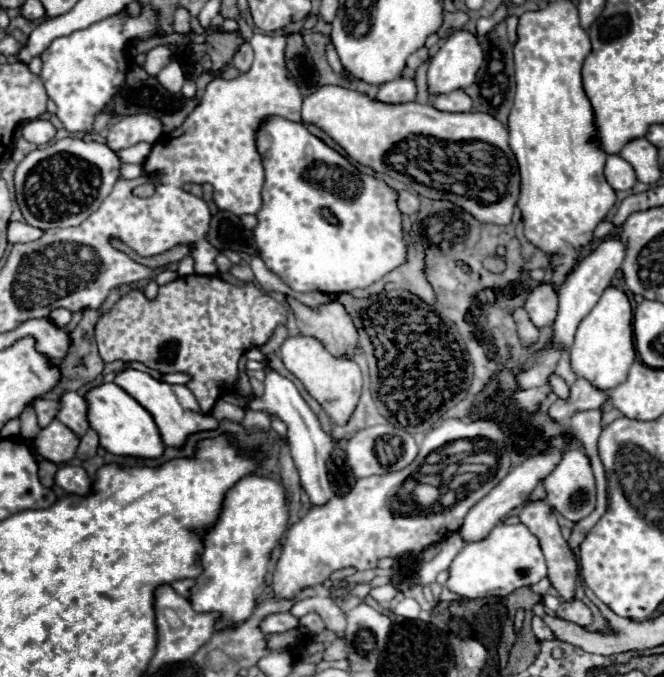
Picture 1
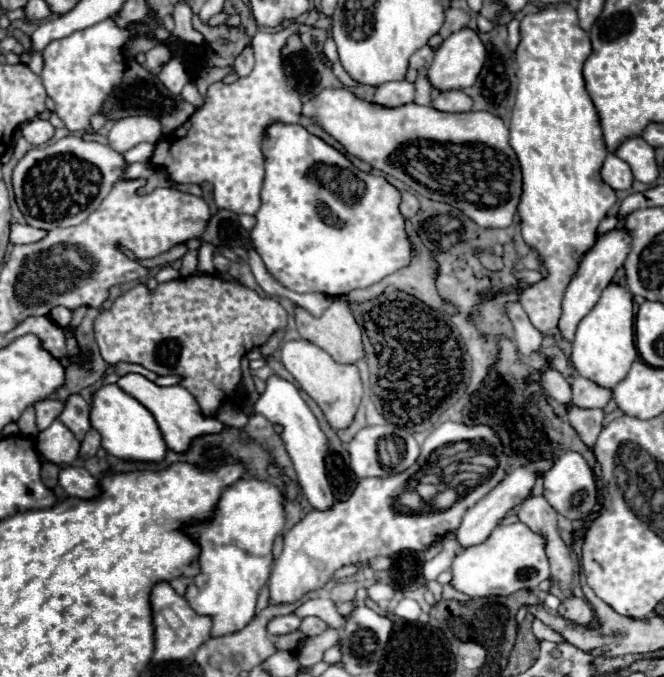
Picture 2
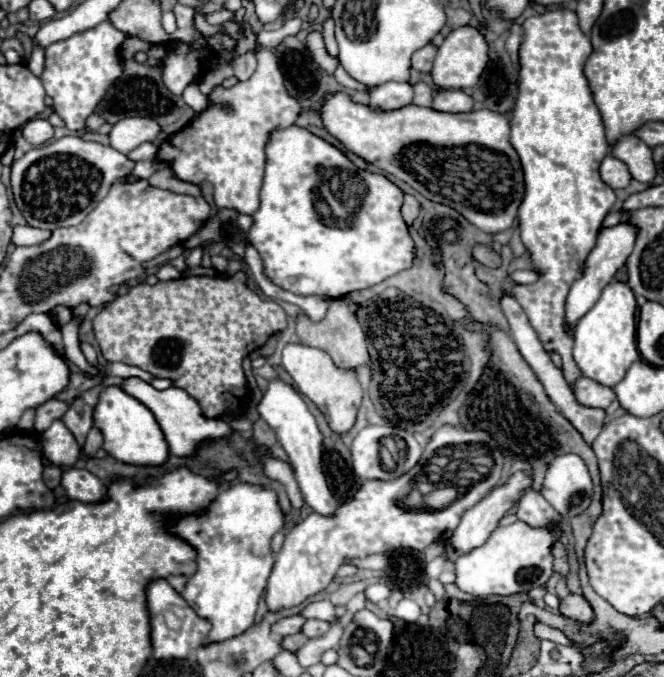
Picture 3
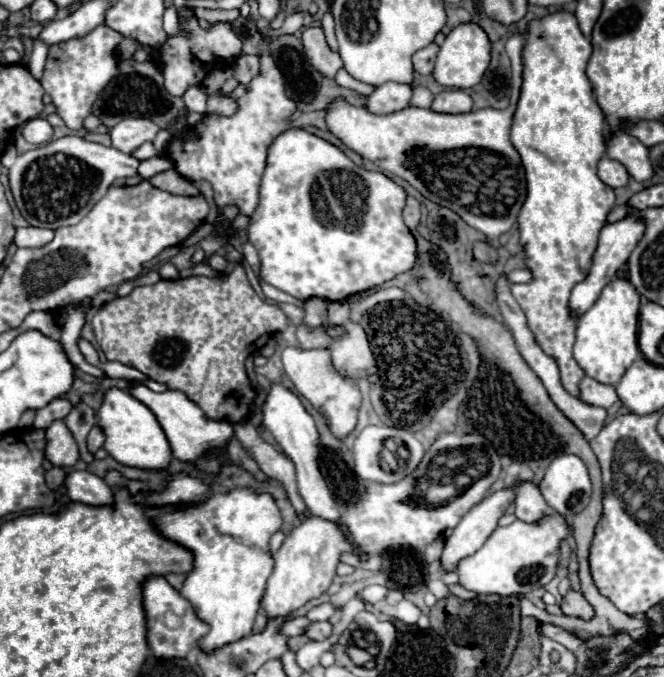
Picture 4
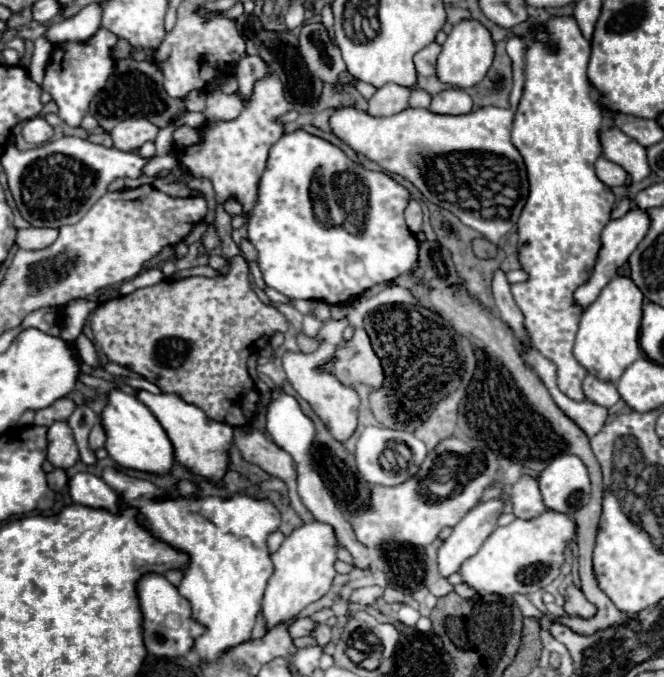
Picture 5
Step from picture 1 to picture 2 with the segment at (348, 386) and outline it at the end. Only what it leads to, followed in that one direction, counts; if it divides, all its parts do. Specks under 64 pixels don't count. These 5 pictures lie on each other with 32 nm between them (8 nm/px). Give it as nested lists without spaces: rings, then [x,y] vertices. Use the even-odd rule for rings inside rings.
[[[292,340],[282,346],[282,364],[296,378],[300,388],[320,406],[328,424],[334,430],[344,430],[352,424],[358,404],[362,400],[362,382],[356,366],[336,364],[322,348],[312,346],[306,340]]]

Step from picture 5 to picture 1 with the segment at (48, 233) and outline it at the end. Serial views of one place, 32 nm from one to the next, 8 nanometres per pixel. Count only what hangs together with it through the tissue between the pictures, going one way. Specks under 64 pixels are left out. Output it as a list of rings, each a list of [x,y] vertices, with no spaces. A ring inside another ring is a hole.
[[[10,222],[8,226],[8,242],[10,244],[24,244],[24,242],[34,242],[42,236],[44,232],[40,228],[32,228],[26,222]]]

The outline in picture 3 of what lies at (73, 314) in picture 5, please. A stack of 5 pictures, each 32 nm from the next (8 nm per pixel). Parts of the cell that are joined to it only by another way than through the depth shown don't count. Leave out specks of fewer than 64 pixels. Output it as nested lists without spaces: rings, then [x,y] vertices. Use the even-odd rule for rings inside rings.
[[[72,316],[70,322],[60,328],[60,330],[62,330],[62,342],[64,342],[64,356],[66,356],[66,360],[68,360],[74,368],[78,368],[78,370],[82,370],[82,372],[86,372],[86,374],[90,374],[90,376],[96,376],[100,370],[95,366],[90,366],[90,364],[86,362],[82,350],[80,350],[80,340],[78,340],[80,324],[82,324],[82,320],[76,318],[76,316]]]

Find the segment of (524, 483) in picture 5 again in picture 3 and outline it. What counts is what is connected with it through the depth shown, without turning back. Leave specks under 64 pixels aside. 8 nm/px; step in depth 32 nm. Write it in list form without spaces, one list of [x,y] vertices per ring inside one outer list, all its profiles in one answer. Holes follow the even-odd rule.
[[[528,486],[524,488],[516,504],[516,516],[518,520],[530,526],[544,526],[544,524],[550,524],[558,516],[558,512],[544,500],[544,496],[538,490]]]

